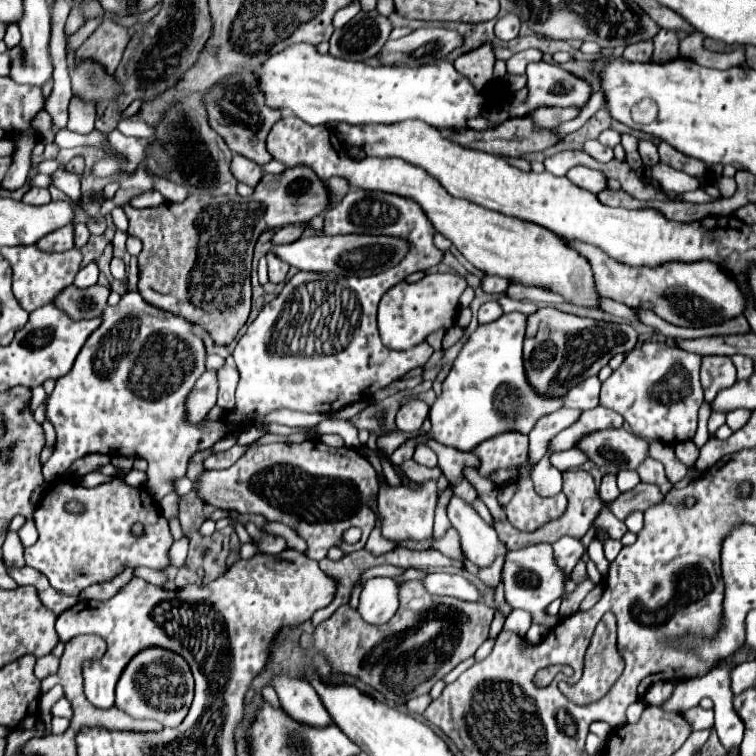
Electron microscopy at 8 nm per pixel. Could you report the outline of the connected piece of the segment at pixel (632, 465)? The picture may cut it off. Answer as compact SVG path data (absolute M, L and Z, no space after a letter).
M626 429L592 433L590 437L584 437L578 447L590 457L590 461L598 467L608 467L610 471L636 471L642 461L648 459L648 441Z

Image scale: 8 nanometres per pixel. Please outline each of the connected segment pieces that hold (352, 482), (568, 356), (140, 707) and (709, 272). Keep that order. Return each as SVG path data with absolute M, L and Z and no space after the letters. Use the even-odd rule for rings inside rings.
M304 441L304 443L270 443L256 449L248 449L232 467L220 471L204 471L196 483L198 495L220 509L236 509L240 513L258 513L268 521L280 521L294 529L306 543L306 555L314 561L320 561L328 555L332 547L338 547L344 555L354 553L364 547L372 531L372 509L370 499L378 495L378 475L374 467L350 447L328 447L322 441ZM348 527L360 527L362 539L356 545L346 545L340 541L340 535Z
M542 307L528 315L524 337L524 371L530 387L546 399L564 397L616 355L628 353L636 345L638 333L628 323L604 323L594 319L562 313L554 307Z
M146 647L124 667L116 685L116 707L134 719L154 719L164 727L178 727L194 697L194 677L186 659L162 647Z
M570 243L576 247L592 265L594 279L602 297L614 299L618 303L650 309L664 321L678 325L678 327L708 327L720 325L726 319L734 319L744 315L746 311L746 297L742 291L718 265L706 265L706 261L698 261L698 265L662 265L658 269L646 267L628 267L614 259L610 259L600 249L594 249L586 243Z

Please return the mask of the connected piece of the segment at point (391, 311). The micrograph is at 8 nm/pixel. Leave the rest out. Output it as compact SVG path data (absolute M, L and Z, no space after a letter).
M432 273L424 275L416 283L394 285L380 301L378 307L378 331L388 349L406 351L426 341L438 329L448 331L458 317L458 301L466 289L466 279L456 273Z

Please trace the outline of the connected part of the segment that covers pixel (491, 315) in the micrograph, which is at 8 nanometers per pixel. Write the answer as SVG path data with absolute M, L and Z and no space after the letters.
M490 301L490 303L484 303L478 311L478 321L480 323L490 323L490 321L496 321L498 317L502 315L502 307L496 303L496 301Z

